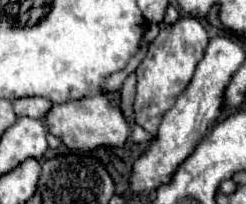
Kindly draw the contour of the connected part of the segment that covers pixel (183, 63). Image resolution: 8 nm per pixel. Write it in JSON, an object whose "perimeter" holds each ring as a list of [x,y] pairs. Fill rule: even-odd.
{"perimeter":[[[184,17],[170,27],[162,27],[158,37],[150,43],[146,57],[138,65],[138,85],[134,99],[134,121],[142,125],[146,131],[156,135],[162,115],[176,103],[176,97],[188,87],[198,59],[202,59],[202,51],[206,49],[208,33],[194,17]]]}

